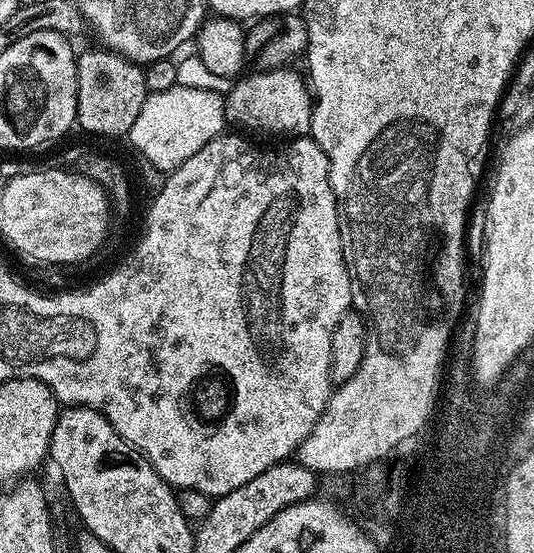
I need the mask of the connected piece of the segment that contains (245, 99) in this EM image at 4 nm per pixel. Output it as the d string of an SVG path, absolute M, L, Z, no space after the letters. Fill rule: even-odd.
M278 65L273 68L275 71L258 71L255 75L243 74L233 84L235 87L230 92L225 92L225 122L247 127L250 131L263 131L266 135L309 136L312 91L303 76L301 79L296 72L289 71L288 68L286 65Z

